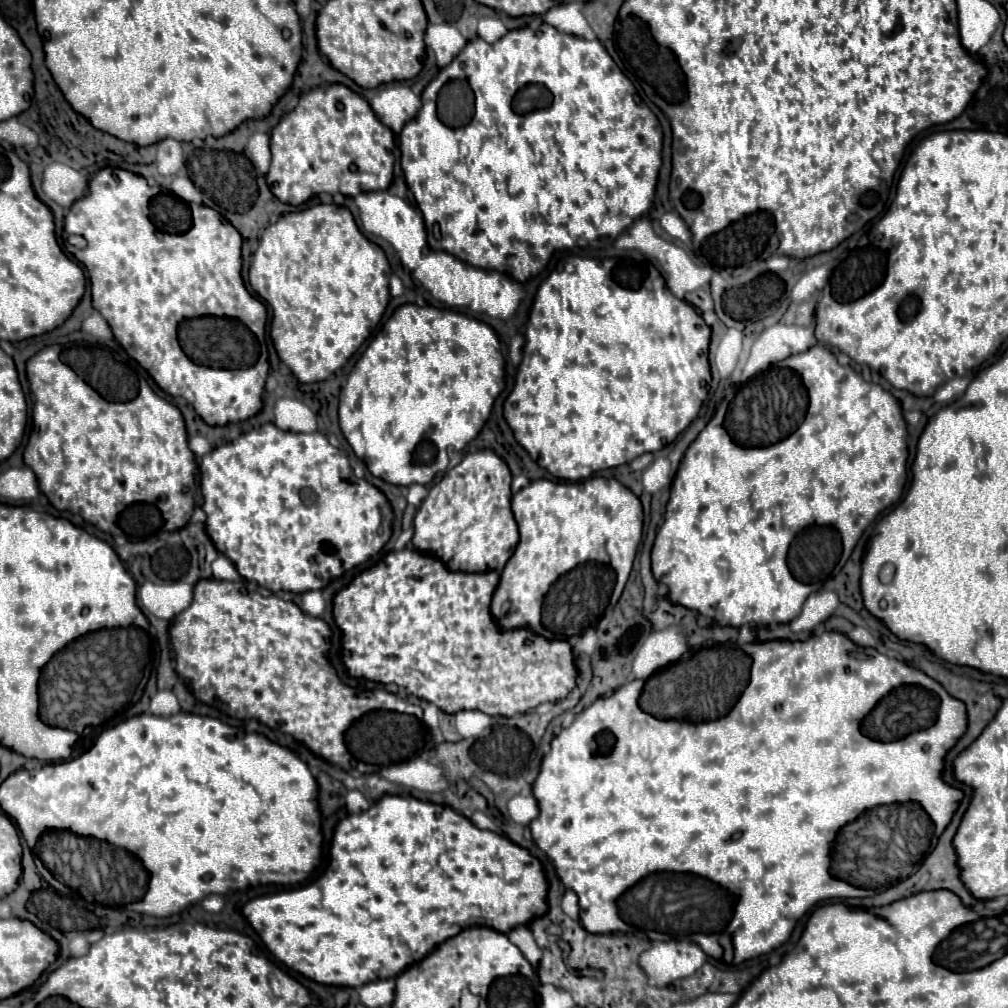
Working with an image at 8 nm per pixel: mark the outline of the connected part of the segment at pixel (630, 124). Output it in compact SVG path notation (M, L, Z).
M541 24L537 32L511 30L493 44L485 42L483 38L469 40L467 46L463 48L463 52L459 56L455 56L455 60L447 68L443 68L429 82L429 86L423 90L419 114L411 122L407 122L399 134L401 168L405 174L407 186L415 196L417 208L423 214L429 248L449 252L475 268L497 270L501 274L511 276L517 282L527 282L527 278L537 276L547 266L555 246L559 246L559 244L561 244L561 248L573 248L573 246L601 248L601 246L613 244L615 238L623 230L627 230L637 216L645 214L651 208L653 196L655 196L657 172L661 166L663 132L661 132L659 120L657 120L657 116L653 116L653 112L649 108L635 104L635 100L637 100L635 96L637 96L635 86L631 84L631 80L627 76L623 76L623 72L611 60L611 56L607 54L607 50L601 46L599 40L575 38L575 36L557 32L549 24Z

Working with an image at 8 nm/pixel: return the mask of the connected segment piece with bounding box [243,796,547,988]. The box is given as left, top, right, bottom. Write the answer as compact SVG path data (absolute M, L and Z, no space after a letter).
M383 796L369 810L359 812L359 814L349 814L335 826L335 834L331 838L331 848L329 848L329 866L325 868L325 872L321 874L319 880L315 880L313 884L303 886L303 888L281 890L275 894L253 898L243 906L243 916L255 928L255 932L261 936L261 940L265 942L269 952L277 960L281 960L285 966L293 968L295 972L299 972L319 984L355 988L355 986L363 986L373 980L399 976L409 964L423 960L423 956L427 956L435 946L439 946L443 940L459 934L463 928L487 926L487 928L507 934L511 928L523 926L533 916L539 916L547 910L545 894L547 894L547 880L543 876L541 862L535 856L531 856L525 848L513 844L511 840L507 840L505 836L499 836L495 832L479 830L465 816L457 814L449 806L423 802L413 796Z

